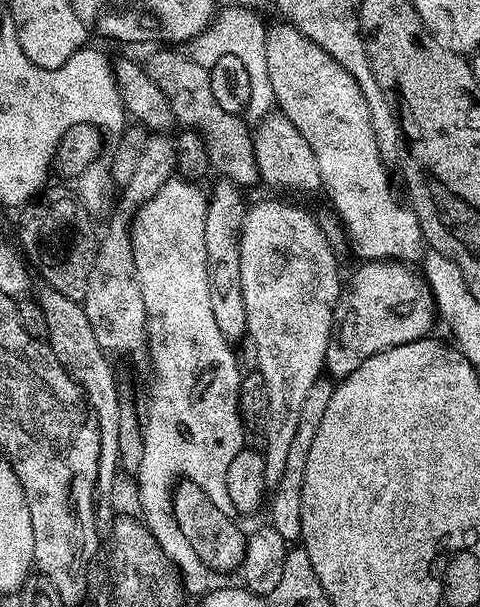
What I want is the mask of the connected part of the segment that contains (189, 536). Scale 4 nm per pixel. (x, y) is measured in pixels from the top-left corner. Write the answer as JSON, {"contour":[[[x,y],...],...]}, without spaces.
{"contour":[[[180,479],[171,493],[171,505],[177,518],[177,526],[181,526],[181,534],[185,534],[185,539],[189,546],[193,546],[197,558],[201,558],[201,562],[205,562],[205,566],[212,573],[238,573],[242,569],[247,550],[247,536],[211,500],[214,499],[203,488],[191,480]]]}

